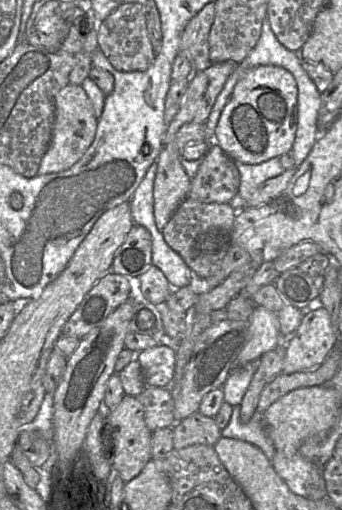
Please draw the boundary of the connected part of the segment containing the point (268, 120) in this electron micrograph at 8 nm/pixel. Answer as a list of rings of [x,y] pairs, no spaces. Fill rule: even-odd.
[[[262,65],[249,69],[238,80],[218,120],[214,142],[234,161],[259,164],[280,157],[292,149],[298,125],[298,88],[294,76],[285,68]]]

